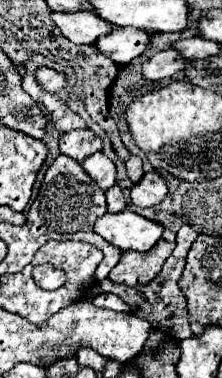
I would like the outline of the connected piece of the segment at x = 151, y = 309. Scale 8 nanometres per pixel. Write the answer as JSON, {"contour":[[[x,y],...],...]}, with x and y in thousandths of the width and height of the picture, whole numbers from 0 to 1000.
{"contour":[[[824,595],[806,611],[797,611],[797,653],[788,664],[770,669],[770,680],[743,690],[734,701],[734,717],[707,728],[707,738],[689,738],[680,749],[662,754],[635,754],[617,765],[599,759],[563,759],[563,754],[527,754],[491,738],[464,738],[455,743],[455,765],[482,770],[482,775],[509,775],[527,786],[545,786],[581,812],[590,812],[590,828],[671,849],[689,870],[716,870],[716,876],[743,876],[761,892],[779,897],[842,897],[860,892],[860,865],[851,865],[851,844],[842,844],[842,791],[806,759],[806,738],[815,738],[815,722],[824,722],[824,706],[833,706],[833,685],[842,685],[842,669],[860,659],[860,643],[887,632],[887,616],[851,601],[851,595]]]}

